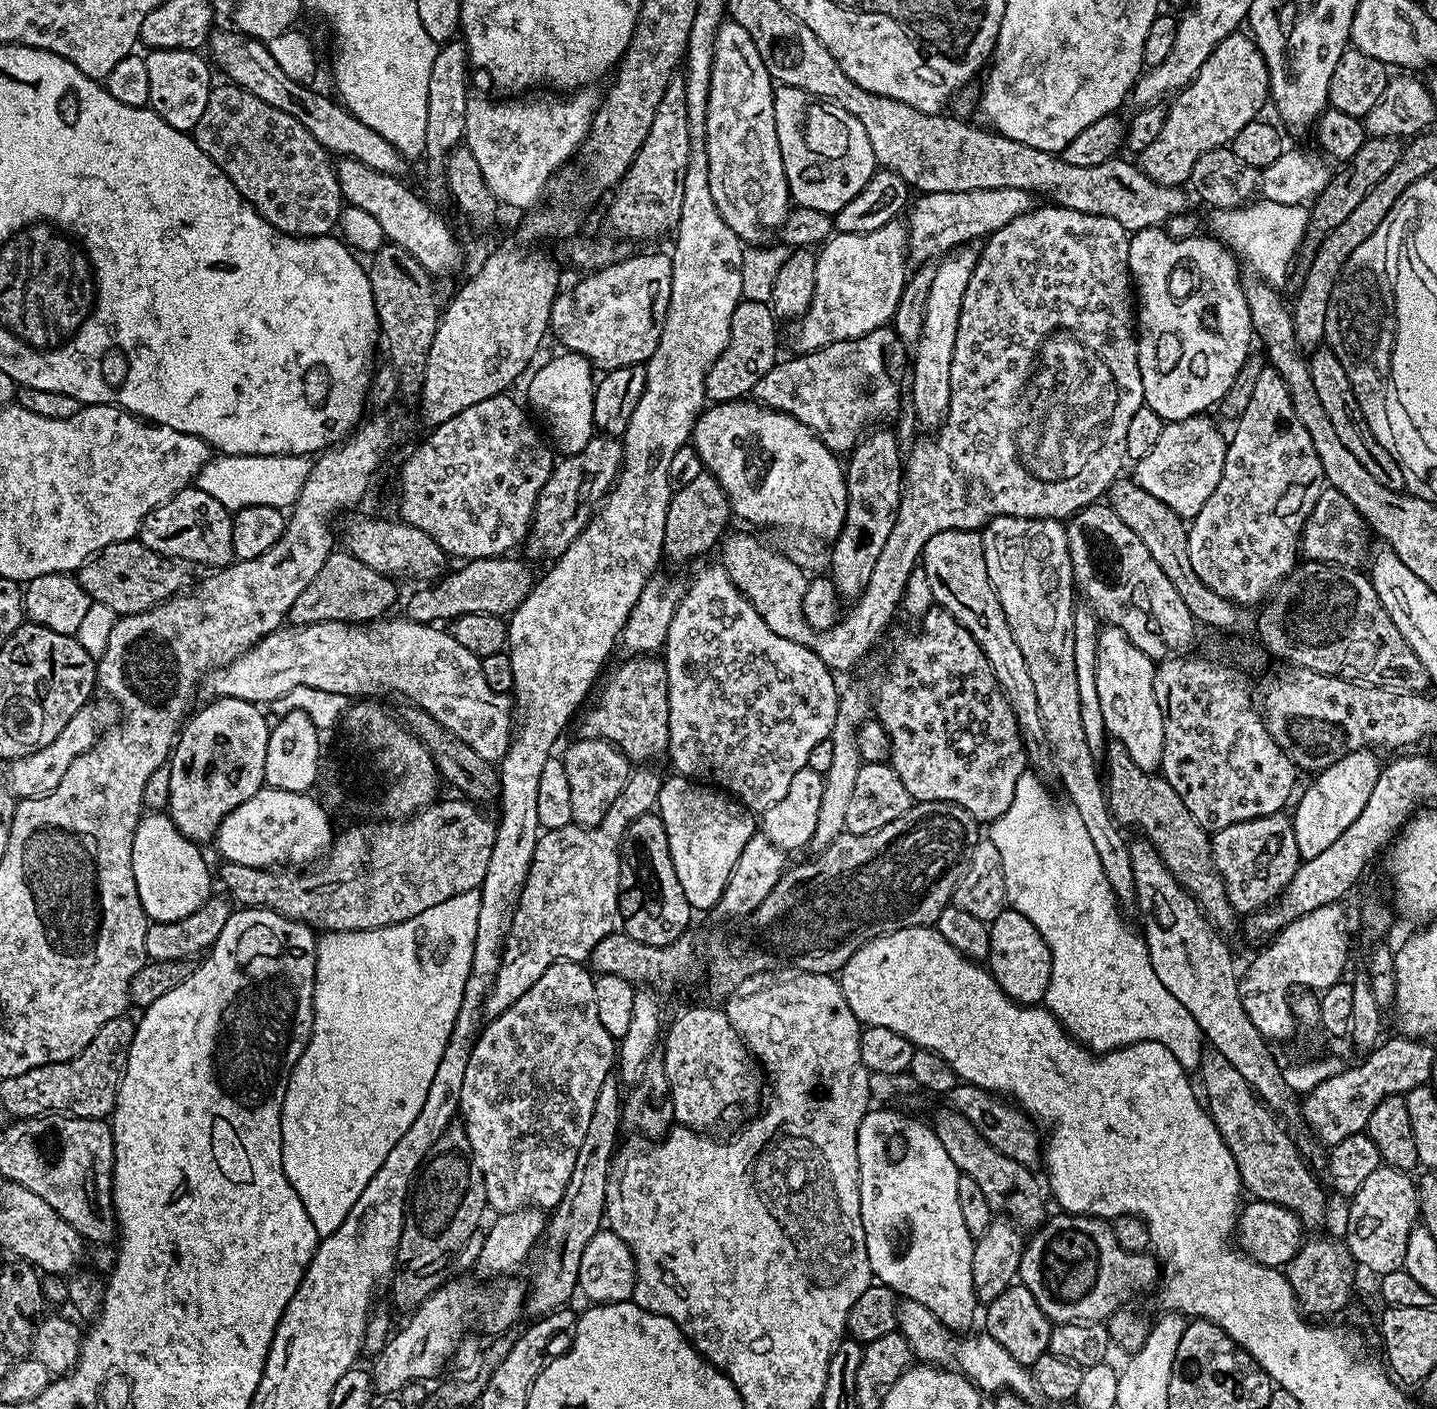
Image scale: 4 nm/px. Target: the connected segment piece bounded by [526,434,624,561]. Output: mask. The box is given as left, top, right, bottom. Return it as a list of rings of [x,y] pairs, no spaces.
[[[596,434],[578,454],[564,456],[561,461],[553,467],[546,486],[542,486],[538,496],[526,541],[529,561],[544,560],[547,556],[559,558],[570,542],[582,534],[620,475],[620,468],[624,465],[624,446],[615,436]]]

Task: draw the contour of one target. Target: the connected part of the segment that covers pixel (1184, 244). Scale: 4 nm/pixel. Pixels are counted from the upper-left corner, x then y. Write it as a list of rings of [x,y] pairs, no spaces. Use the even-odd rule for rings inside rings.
[[[1149,230],[1131,233],[1128,242],[1128,270],[1138,293],[1136,353],[1144,383],[1144,403],[1165,418],[1184,420],[1215,409],[1230,390],[1232,379],[1238,378],[1241,363],[1250,355],[1250,310],[1243,295],[1241,265],[1219,239],[1208,236],[1198,234],[1193,239],[1175,241],[1164,230]]]

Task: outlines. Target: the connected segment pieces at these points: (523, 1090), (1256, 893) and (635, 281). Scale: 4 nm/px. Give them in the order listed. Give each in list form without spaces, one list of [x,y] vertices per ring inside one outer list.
[[[560,959],[550,965],[549,969],[538,978],[538,982],[534,983],[534,986],[526,991],[518,1002],[514,1002],[505,1013],[487,1021],[477,1035],[476,1045],[470,1054],[470,1062],[466,1062],[466,1079],[462,1081],[462,1098],[458,1116],[468,1135],[474,1162],[484,1179],[488,1208],[494,1210],[493,1213],[513,1212],[529,1206],[551,1210],[556,1207],[556,1203],[562,1198],[570,1182],[570,1174],[574,1171],[574,1158],[578,1158],[578,1146],[582,1146],[582,1138],[586,1138],[587,1128],[590,1127],[590,1113],[594,1111],[598,1090],[602,1090],[602,1082],[606,1082],[606,1078],[613,1075],[614,1065],[617,1063],[618,1044],[598,1018],[598,1005],[594,999],[595,985],[593,973],[583,963]]]
[[[1284,814],[1234,822],[1234,826],[1211,833],[1210,839],[1214,866],[1226,886],[1226,898],[1237,914],[1258,912],[1271,904],[1300,866],[1294,826]]]
[[[667,251],[665,252],[644,252],[641,256],[635,254],[629,255],[623,260],[617,260],[616,263],[600,269],[583,277],[585,280],[577,282],[573,288],[565,287],[556,293],[554,298],[554,306],[552,307],[552,322],[550,325],[551,335],[560,339],[560,348],[569,352],[577,352],[582,354],[596,370],[611,370],[621,368],[622,366],[630,366],[631,364],[644,364],[654,354],[654,350],[658,350],[658,342],[660,335],[664,329],[664,313],[668,311],[668,303],[670,302],[670,288],[672,282],[672,258]]]

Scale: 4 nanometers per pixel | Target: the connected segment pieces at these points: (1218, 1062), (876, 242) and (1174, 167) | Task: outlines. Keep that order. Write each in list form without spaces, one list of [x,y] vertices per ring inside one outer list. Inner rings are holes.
[[[1209,1047],[1200,1054],[1200,1067],[1198,1069],[1200,1080],[1204,1083],[1204,1092],[1202,1088],[1202,1100],[1206,1105],[1208,1113],[1212,1115],[1214,1126],[1218,1126],[1218,1134],[1226,1142],[1230,1154],[1234,1154],[1234,1162],[1238,1166],[1240,1183],[1243,1191],[1249,1197],[1274,1202],[1278,1206],[1286,1206],[1298,1219],[1305,1229],[1316,1230],[1324,1220],[1324,1215],[1328,1212],[1328,1200],[1324,1197],[1324,1192],[1320,1189],[1320,1184],[1316,1181],[1316,1176],[1311,1172],[1309,1161],[1304,1159],[1304,1155],[1296,1149],[1296,1141],[1291,1135],[1288,1136],[1285,1125],[1274,1115],[1271,1108],[1257,1096],[1255,1090],[1234,1070],[1234,1065],[1227,1058],[1222,1058],[1218,1050]]]
[[[903,219],[886,222],[886,226],[881,229],[870,230],[870,234],[836,232],[825,240],[816,258],[814,298],[808,307],[808,313],[799,317],[795,325],[796,337],[792,340],[793,346],[797,348],[795,351],[800,354],[813,352],[834,342],[857,340],[859,336],[885,327],[891,321],[902,298],[906,283],[904,260],[906,264],[908,259],[908,230]]]
[[[1237,30],[1229,34],[1210,54],[1210,58],[1202,62],[1202,70],[1198,70],[1198,74],[1188,83],[1188,87],[1181,88],[1175,93],[1171,101],[1172,106],[1167,107],[1165,124],[1158,131],[1154,142],[1138,154],[1138,167],[1147,176],[1154,178],[1154,182],[1171,188],[1187,185],[1192,178],[1194,162],[1198,162],[1198,158],[1206,154],[1206,150],[1231,145],[1238,130],[1242,130],[1242,126],[1246,126],[1251,120],[1257,119],[1263,113],[1260,111],[1263,110],[1264,103],[1266,105],[1269,103],[1268,67],[1258,50],[1256,41],[1251,35],[1244,33],[1243,36],[1242,33],[1243,31]]]

